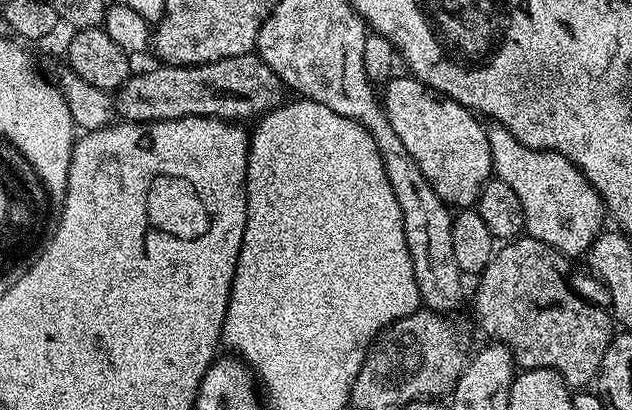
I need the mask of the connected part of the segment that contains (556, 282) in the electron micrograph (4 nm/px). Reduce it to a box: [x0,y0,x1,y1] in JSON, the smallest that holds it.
[473,235,615,386]

